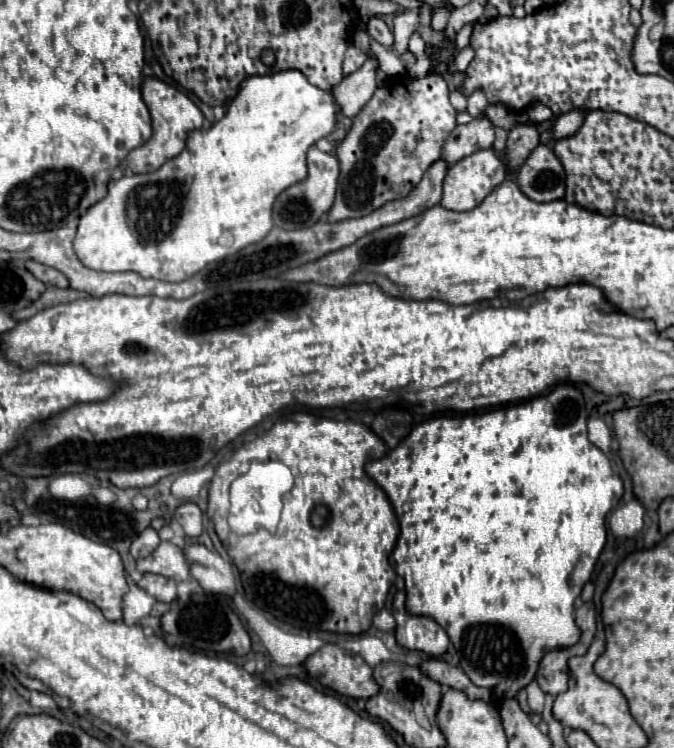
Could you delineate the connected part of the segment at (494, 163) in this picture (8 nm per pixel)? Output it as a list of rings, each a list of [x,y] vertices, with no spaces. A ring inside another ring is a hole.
[[[478,150],[472,156],[462,158],[460,162],[456,162],[450,170],[448,176],[444,180],[444,194],[442,194],[442,206],[448,210],[456,210],[456,212],[464,212],[464,210],[472,210],[476,208],[500,182],[506,180],[506,170],[502,166],[500,156],[494,150]]]

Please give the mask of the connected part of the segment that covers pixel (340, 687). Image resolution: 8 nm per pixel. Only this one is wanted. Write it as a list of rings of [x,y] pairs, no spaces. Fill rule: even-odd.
[[[324,644],[308,662],[304,662],[310,676],[318,678],[326,688],[352,698],[372,698],[380,692],[372,676],[372,668],[354,652],[336,644]]]

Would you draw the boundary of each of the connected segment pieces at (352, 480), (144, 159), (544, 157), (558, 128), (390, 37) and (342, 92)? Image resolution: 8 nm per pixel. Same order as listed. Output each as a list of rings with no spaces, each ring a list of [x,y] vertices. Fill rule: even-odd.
[[[302,412],[294,420],[276,422],[264,436],[244,444],[232,458],[224,460],[210,482],[208,516],[214,520],[216,534],[226,544],[226,550],[240,570],[240,582],[246,598],[274,618],[302,630],[326,630],[340,634],[362,634],[370,628],[374,608],[384,608],[388,594],[397,574],[388,562],[398,538],[398,520],[384,490],[366,474],[364,466],[370,458],[380,458],[386,452],[384,442],[364,424],[340,422],[332,418],[318,418]],[[276,458],[284,462],[294,478],[296,486],[284,500],[284,514],[276,534],[260,528],[254,534],[236,536],[228,526],[230,484],[248,470],[252,460]]]
[[[146,78],[142,84],[142,100],[150,110],[152,116],[152,126],[154,126],[154,134],[152,138],[138,146],[136,150],[132,150],[126,158],[128,168],[134,174],[142,174],[142,172],[152,172],[158,170],[164,162],[176,158],[180,154],[180,150],[184,150],[184,138],[190,130],[198,130],[204,126],[204,114],[200,112],[200,108],[180,90],[168,86],[166,82],[160,82],[156,78]]]
[[[544,144],[534,148],[528,160],[520,166],[516,182],[520,184],[520,190],[536,202],[564,198],[566,192],[564,168],[554,150]]]
[[[574,108],[574,110],[558,116],[556,122],[554,122],[554,128],[552,128],[554,130],[554,140],[564,138],[564,134],[574,134],[576,128],[582,126],[586,114],[588,114],[586,108]]]
[[[372,18],[368,22],[368,32],[384,48],[392,48],[394,46],[394,34],[388,30],[388,26],[386,26],[386,22],[382,18]]]
[[[366,60],[364,66],[350,76],[346,76],[340,84],[332,88],[332,98],[340,106],[338,114],[354,118],[372,98],[376,90],[376,60]]]

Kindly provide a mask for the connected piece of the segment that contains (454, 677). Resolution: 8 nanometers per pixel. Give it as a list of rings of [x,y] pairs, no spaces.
[[[426,660],[422,664],[422,670],[424,674],[432,674],[432,678],[436,678],[436,682],[440,682],[442,686],[450,686],[450,688],[456,688],[456,690],[464,690],[470,698],[484,698],[484,700],[494,700],[492,692],[488,688],[478,688],[470,682],[470,678],[462,672],[462,668],[458,666],[450,666],[442,660]]]

